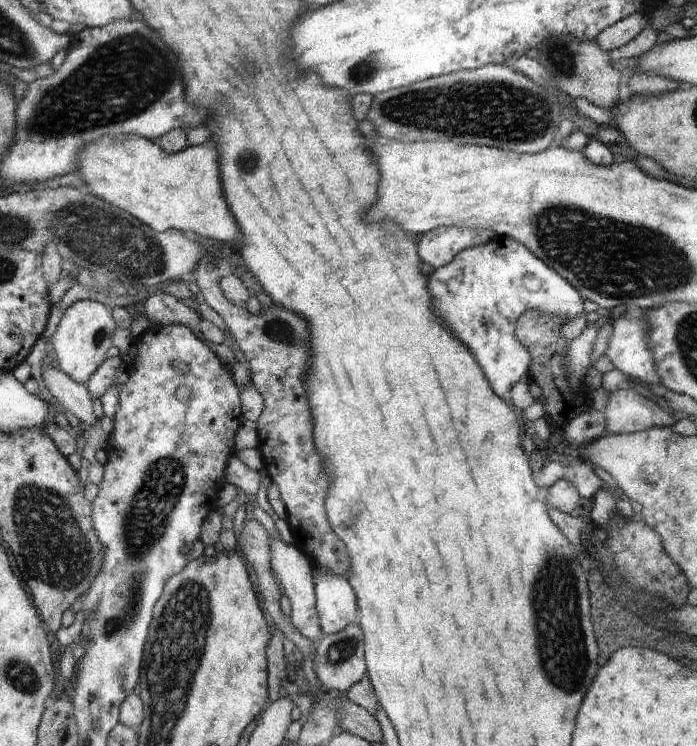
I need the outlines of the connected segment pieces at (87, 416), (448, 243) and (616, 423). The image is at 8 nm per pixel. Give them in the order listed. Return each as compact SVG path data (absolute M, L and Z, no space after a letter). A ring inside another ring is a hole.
M55 365L42 372L42 380L52 396L65 411L71 412L80 420L84 429L98 422L99 419L92 408L94 400L90 398L84 385L74 382Z
M440 227L417 237L418 256L424 264L441 269L450 264L462 250L496 240L497 234L490 229Z
M632 388L610 391L603 414L609 434L632 433L652 427L672 429L676 424L674 416Z

